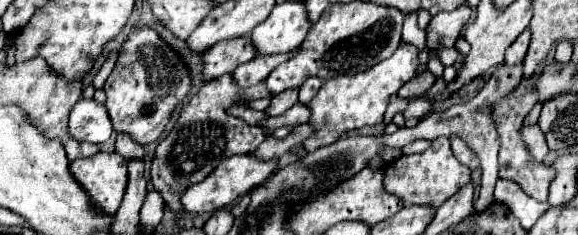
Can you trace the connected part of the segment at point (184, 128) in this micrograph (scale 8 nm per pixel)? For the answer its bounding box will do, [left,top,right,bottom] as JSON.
[150,74,270,214]

